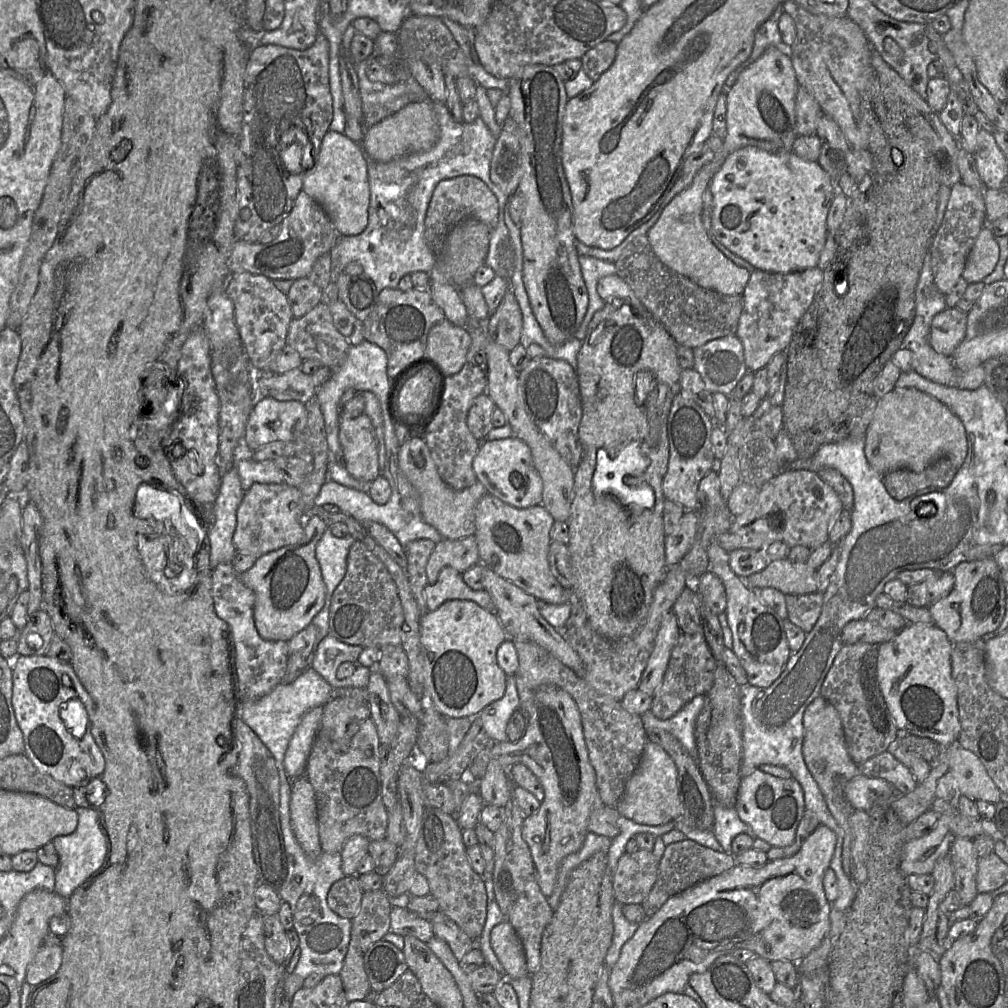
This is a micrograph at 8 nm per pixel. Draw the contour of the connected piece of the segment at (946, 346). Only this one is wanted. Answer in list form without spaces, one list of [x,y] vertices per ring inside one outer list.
[[[946,308],[932,320],[929,343],[939,354],[951,357],[966,334],[967,313]]]

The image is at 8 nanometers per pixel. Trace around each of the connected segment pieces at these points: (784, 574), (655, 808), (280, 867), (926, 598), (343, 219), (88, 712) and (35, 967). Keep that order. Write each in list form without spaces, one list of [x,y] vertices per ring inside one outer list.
[[[787,558],[771,560],[765,569],[743,580],[753,590],[774,588],[785,595],[817,591],[817,570],[806,562],[794,563]]]
[[[646,741],[639,764],[628,779],[623,796],[615,808],[621,816],[649,826],[662,825],[681,818],[683,807],[679,795],[678,771],[674,760],[664,748]]]
[[[238,716],[232,721],[232,731],[239,747],[236,775],[244,780],[249,794],[252,850],[258,870],[258,882],[278,892],[287,878],[288,870],[279,816],[280,779],[278,769],[270,750]]]
[[[941,572],[938,577],[908,586],[906,602],[914,607],[928,608],[947,597],[952,591],[954,583],[953,572]]]
[[[327,131],[318,157],[306,171],[302,184],[302,190],[321,206],[341,236],[359,235],[368,224],[368,166],[359,144],[345,134]]]
[[[47,656],[17,658],[13,664],[12,706],[24,738],[24,754],[41,772],[72,788],[84,787],[93,778],[101,778],[105,759],[90,731],[95,706],[72,667]]]
[[[42,945],[27,968],[25,983],[35,989],[57,973],[62,962],[61,945]]]

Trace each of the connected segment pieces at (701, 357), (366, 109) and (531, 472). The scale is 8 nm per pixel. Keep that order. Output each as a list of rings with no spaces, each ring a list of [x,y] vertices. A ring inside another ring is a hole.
[[[736,335],[708,341],[693,349],[694,366],[710,393],[732,395],[734,388],[748,372],[744,349]]]
[[[350,24],[345,30],[341,46],[342,49],[347,50],[358,76],[363,114],[367,122],[366,129],[372,127],[370,126],[372,123],[380,122],[384,117],[395,114],[408,103],[429,99],[425,90],[413,78],[396,84],[384,84],[367,80],[366,72],[371,61],[370,58],[360,63],[353,61],[350,45],[354,35],[355,29]]]
[[[517,437],[483,441],[473,460],[475,475],[487,492],[515,508],[541,505],[543,483],[529,446]]]

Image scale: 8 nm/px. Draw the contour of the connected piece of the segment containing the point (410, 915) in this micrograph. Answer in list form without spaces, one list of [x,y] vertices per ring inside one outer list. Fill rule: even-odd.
[[[392,907],[390,931],[402,937],[414,936],[425,943],[435,936],[430,921],[405,907]]]

